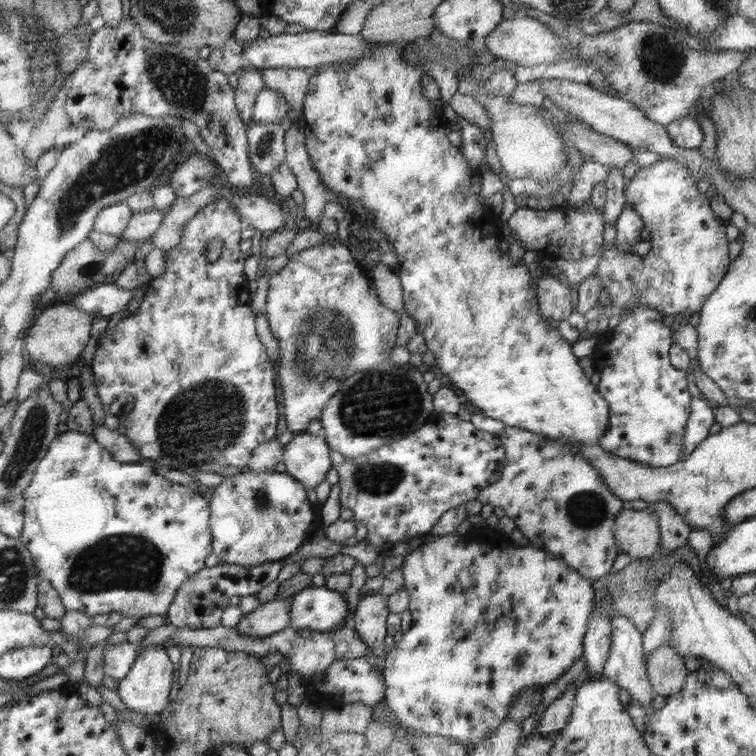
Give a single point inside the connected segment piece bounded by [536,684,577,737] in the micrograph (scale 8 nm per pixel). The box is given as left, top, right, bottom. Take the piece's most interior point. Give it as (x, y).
(555, 717)

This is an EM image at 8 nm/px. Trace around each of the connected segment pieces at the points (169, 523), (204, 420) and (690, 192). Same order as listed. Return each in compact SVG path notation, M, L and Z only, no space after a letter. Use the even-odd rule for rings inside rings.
M68 430L59 434L48 447L45 458L38 463L35 472L32 482L23 491L25 526L19 539L25 543L26 548L32 554L33 561L36 562L37 573L58 592L66 610L75 610L91 616L109 614L109 612L119 612L126 617L168 615L179 589L186 580L193 579L193 576L201 571L206 556L212 552L210 548L210 538L213 538L210 536L212 529L208 528L208 518L210 518L212 508L208 508L208 500L204 500L200 493L192 492L190 486L168 481L165 477L155 473L152 467L141 463L118 461L95 437L83 432Z
M220 198L204 206L183 226L184 232L183 236L180 237L180 245L174 245L174 247L165 250L166 269L162 275L156 278L152 277L150 283L146 284L139 309L132 315L119 320L110 335L106 335L104 332L93 344L89 365L105 414L104 426L126 435L130 442L138 447L141 457L150 458L150 460L168 468L190 466L190 468L196 468L200 471L211 471L211 464L218 464L218 466L228 466L233 471L247 470L253 451L262 443L272 440L272 436L276 436L280 410L278 410L278 400L276 400L274 362L270 362L264 346L260 346L260 338L256 336L256 328L254 328L256 316L252 312L252 307L248 306L248 294L252 294L252 292L244 290L246 278L244 278L244 256L240 256L240 242L242 242L240 240L240 226L242 226L240 214L233 208L233 204L230 204L230 200ZM212 240L222 242L222 253L215 262L209 262L206 259L206 246Z
M660 159L658 162L642 167L625 184L625 203L631 207L643 221L644 228L650 232L650 252L640 254L621 254L618 250L607 250L600 259L595 274L604 280L605 291L611 304L622 309L634 305L648 305L664 316L700 312L709 300L709 296L720 286L721 280L732 266L728 256L726 226L710 210L710 200L700 194L696 186L696 176L690 172L682 160Z

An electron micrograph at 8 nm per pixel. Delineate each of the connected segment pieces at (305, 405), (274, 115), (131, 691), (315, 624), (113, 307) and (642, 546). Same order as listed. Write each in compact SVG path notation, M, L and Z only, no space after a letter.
M338 239L289 255L288 264L269 277L264 310L270 330L280 342L278 382L283 389L284 418L293 434L306 430L310 420L321 418L322 411L344 386L345 379L390 360L400 326L396 311L382 304L372 279L364 274L352 252Z
M263 89L257 96L252 110L252 121L256 124L281 125L291 107L285 96L273 89Z
M148 647L140 648L137 662L134 663L132 670L124 679L119 681L118 695L122 698L122 702L126 707L134 712L142 714L158 714L160 710L166 708L168 696L170 696L170 686L172 686L172 668L174 664L170 662L168 654L164 647Z
M325 586L311 587L293 596L289 627L326 633L334 631L347 616L350 604L347 598Z
M114 282L102 283L74 295L70 304L82 309L82 312L89 313L94 318L104 318L128 308L134 295L134 290L121 288Z
M649 504L642 510L632 509L627 506L622 514L617 516L617 524L615 526L616 539L618 544L623 548L623 551L631 557L632 560L638 558L640 560L648 560L660 546L660 524L656 514L652 512L652 506Z

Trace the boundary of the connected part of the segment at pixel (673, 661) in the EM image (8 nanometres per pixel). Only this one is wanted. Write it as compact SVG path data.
M670 644L662 645L652 651L646 659L648 681L655 695L665 698L678 694L684 689L690 671Z

